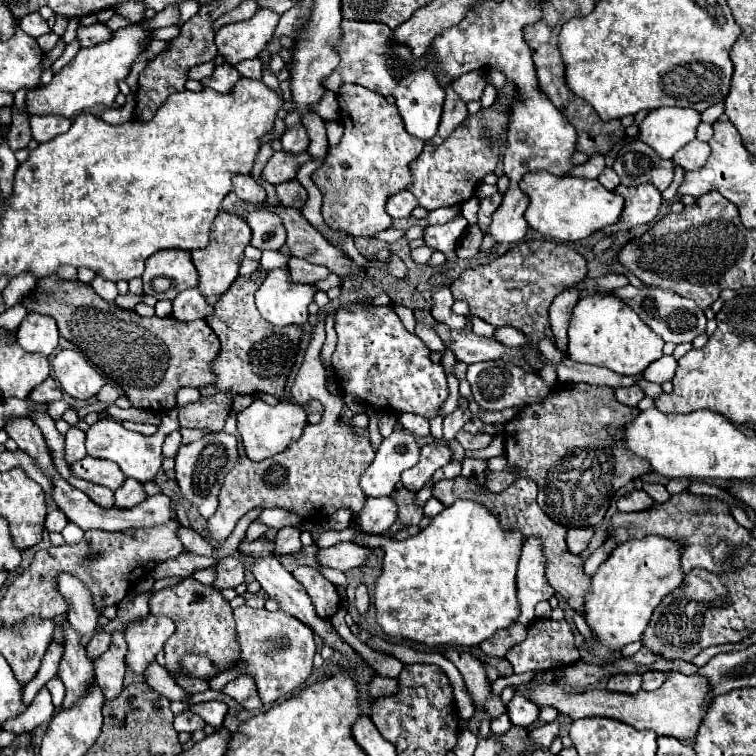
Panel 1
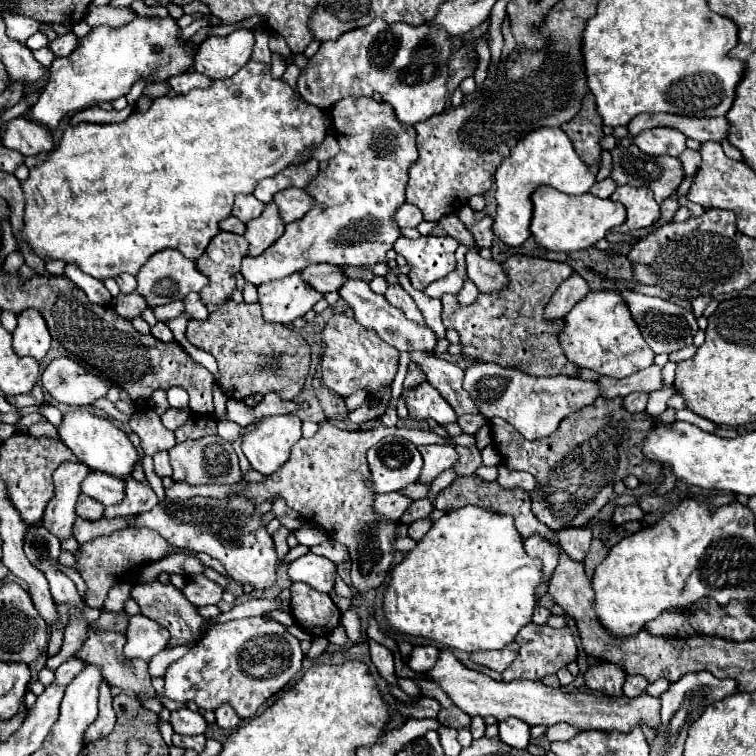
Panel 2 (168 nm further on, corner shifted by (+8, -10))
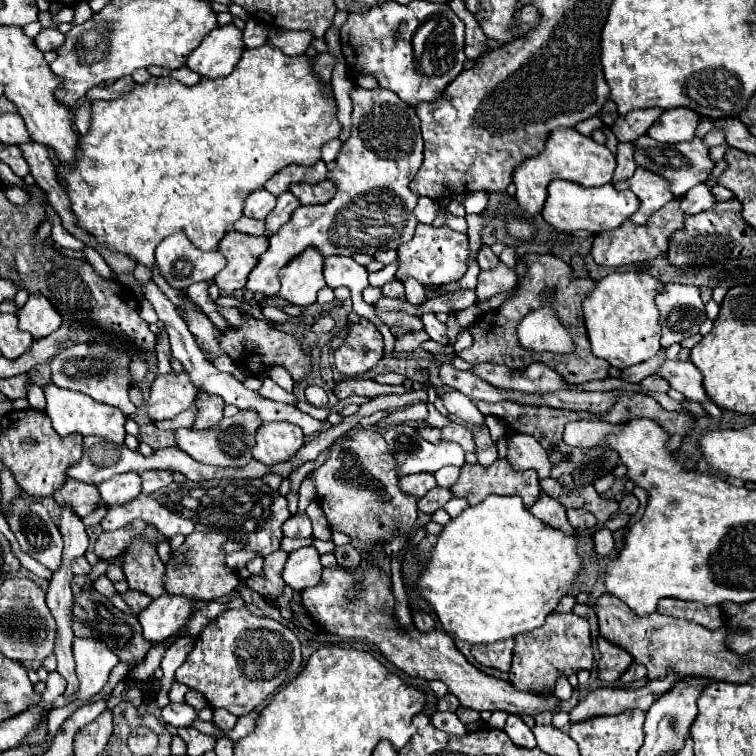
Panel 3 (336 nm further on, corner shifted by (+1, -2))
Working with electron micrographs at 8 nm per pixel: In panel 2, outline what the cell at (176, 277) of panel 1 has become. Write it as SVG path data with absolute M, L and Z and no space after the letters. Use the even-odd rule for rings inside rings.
M178 250L156 252L140 268L136 280L138 280L138 288L136 290L138 290L140 296L144 296L144 300L146 300L146 304L150 308L160 306L160 304L170 304L174 300L184 300L184 296L188 292L200 292L208 284L208 278L196 270L196 264L192 260L186 260Z

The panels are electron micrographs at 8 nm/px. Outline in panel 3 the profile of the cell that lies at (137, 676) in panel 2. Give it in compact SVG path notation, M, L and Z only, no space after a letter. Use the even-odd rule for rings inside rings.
M95 588L91 590L81 590L79 594L73 596L73 616L71 616L71 628L75 636L89 636L89 638L99 638L109 644L109 648L119 656L121 662L137 666L143 662L147 650L151 648L151 642L147 642L141 634L141 624L135 616L127 616L121 610L117 610L103 594L99 594Z

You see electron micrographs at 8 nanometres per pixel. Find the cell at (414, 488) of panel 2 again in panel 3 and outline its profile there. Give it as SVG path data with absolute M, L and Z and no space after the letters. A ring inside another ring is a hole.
M447 466L447 468L441 468L435 472L437 486L445 486L445 488L451 488L457 482L457 476L459 476L459 468L455 468L455 466Z

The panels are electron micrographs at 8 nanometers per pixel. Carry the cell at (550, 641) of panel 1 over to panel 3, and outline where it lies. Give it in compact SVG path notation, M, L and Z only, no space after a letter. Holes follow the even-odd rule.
M553 612L547 616L547 622L541 628L515 636L509 682L521 692L549 694L553 692L559 676L569 676L573 672L591 668L593 668L593 648L589 636L589 622L573 612L569 614Z

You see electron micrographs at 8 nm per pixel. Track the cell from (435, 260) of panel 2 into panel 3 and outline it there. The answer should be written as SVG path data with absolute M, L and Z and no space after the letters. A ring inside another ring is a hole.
M417 224L413 240L397 248L399 268L395 276L401 282L407 278L415 278L423 286L443 286L447 282L457 282L465 274L469 258L471 258L471 248L469 248L469 238L465 234L459 234L449 226L435 228L427 224Z

